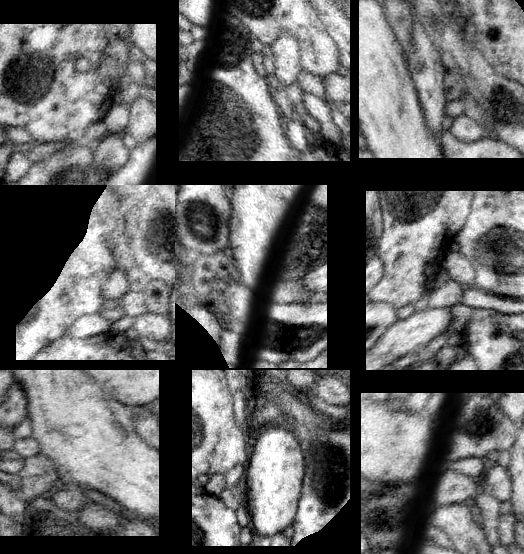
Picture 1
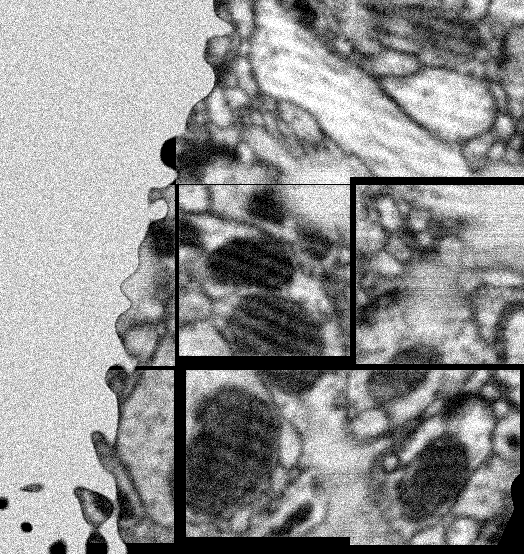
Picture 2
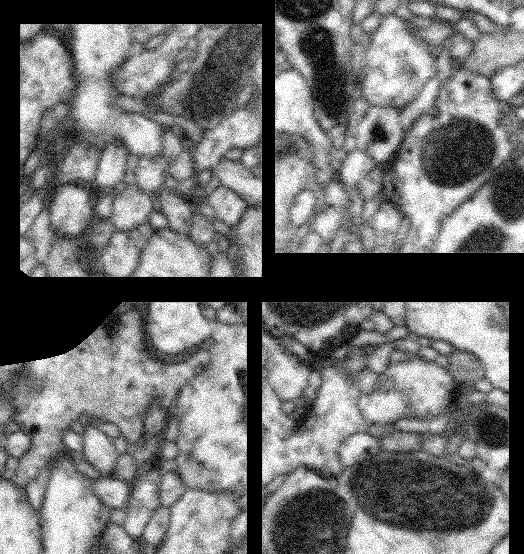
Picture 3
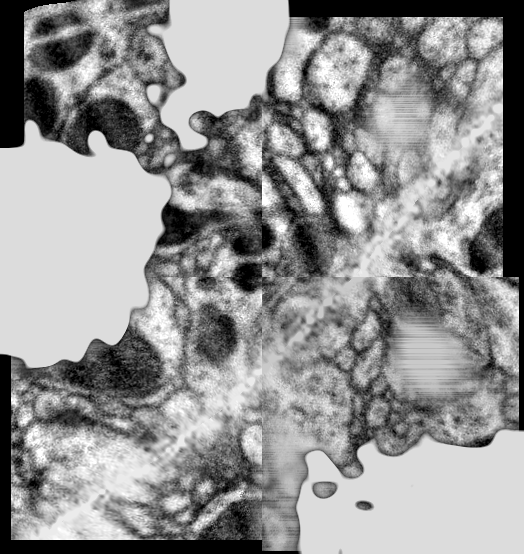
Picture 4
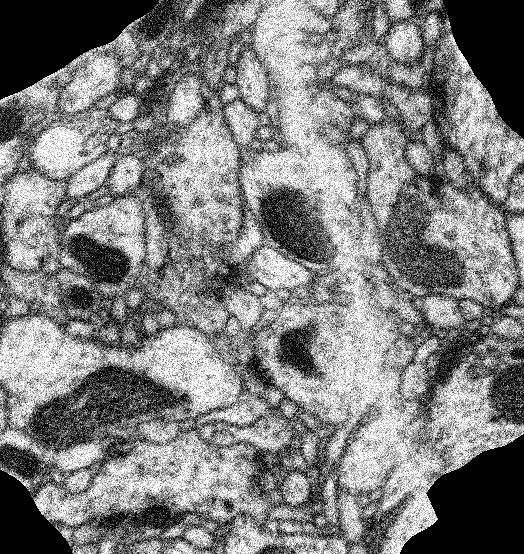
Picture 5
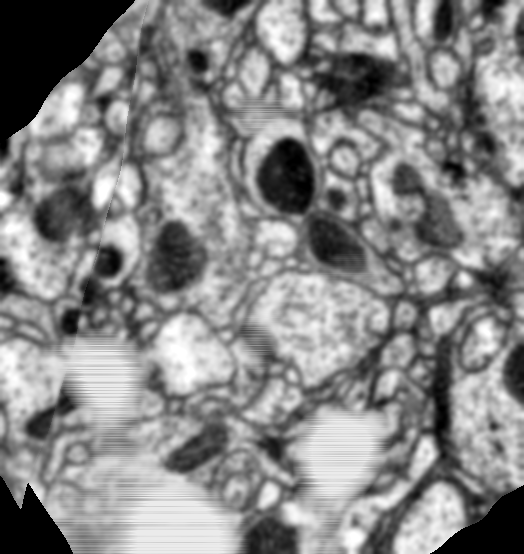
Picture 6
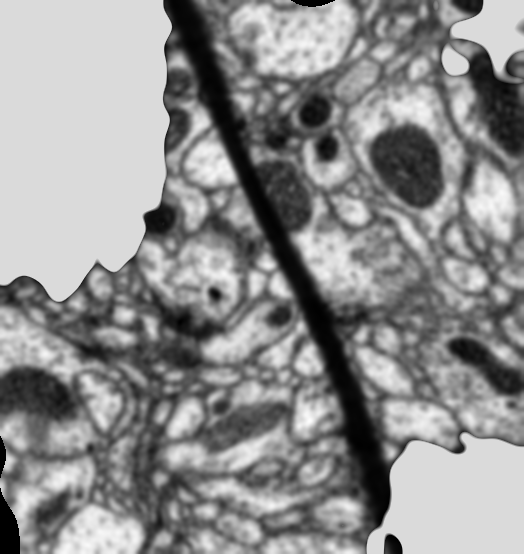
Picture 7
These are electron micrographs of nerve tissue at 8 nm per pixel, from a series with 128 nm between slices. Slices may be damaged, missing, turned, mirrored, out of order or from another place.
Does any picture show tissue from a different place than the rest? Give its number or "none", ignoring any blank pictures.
none

